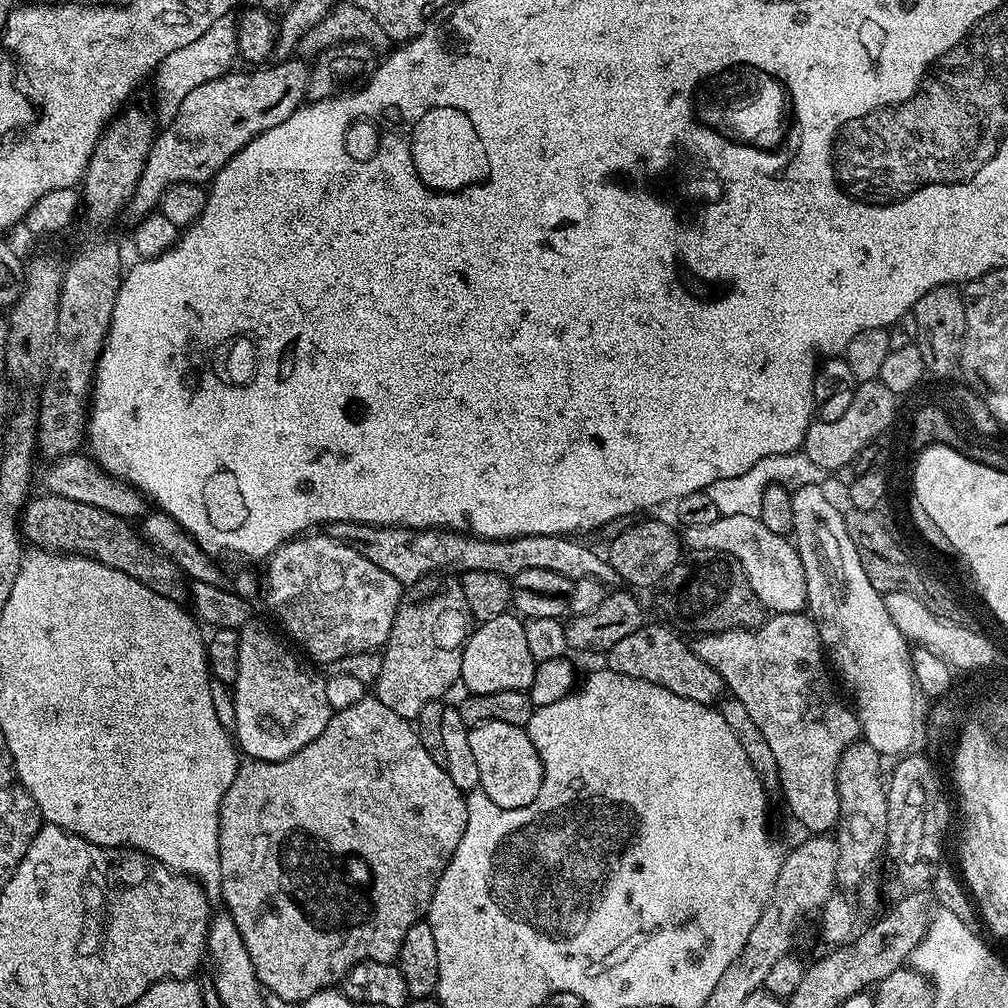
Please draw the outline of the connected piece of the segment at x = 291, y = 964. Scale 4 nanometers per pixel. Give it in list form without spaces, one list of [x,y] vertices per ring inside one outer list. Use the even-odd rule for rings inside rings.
[[[365,694],[358,702],[354,702],[354,706],[333,711],[326,730],[322,730],[322,734],[318,734],[314,742],[302,746],[302,750],[290,754],[290,758],[278,762],[248,760],[241,763],[220,807],[218,896],[219,899],[224,899],[224,904],[228,907],[225,908],[226,914],[234,918],[234,926],[238,926],[242,942],[246,942],[246,954],[250,954],[250,962],[254,962],[254,970],[261,985],[269,993],[299,1005],[314,994],[329,991],[333,986],[339,985],[344,975],[358,962],[395,961],[400,955],[406,930],[425,919],[434,898],[434,890],[454,850],[458,850],[458,842],[462,842],[467,819],[468,801],[465,793],[460,792],[454,782],[450,782],[450,774],[443,763],[435,760],[426,750],[426,746],[422,746],[419,731],[414,727],[413,721],[402,718],[402,714],[394,714],[390,706],[382,706],[382,702],[374,694]]]

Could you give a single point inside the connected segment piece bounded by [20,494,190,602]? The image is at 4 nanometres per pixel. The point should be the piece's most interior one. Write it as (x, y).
(54, 523)

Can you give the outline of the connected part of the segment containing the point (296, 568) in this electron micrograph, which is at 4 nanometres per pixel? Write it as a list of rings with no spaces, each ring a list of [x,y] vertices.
[[[304,534],[299,538],[293,538],[282,545],[278,551],[272,553],[267,561],[268,567],[268,608],[274,615],[280,619],[280,624],[317,660],[320,664],[335,665],[337,660],[346,658],[355,652],[374,652],[383,649],[384,644],[390,638],[390,632],[394,626],[394,618],[398,614],[402,603],[402,586],[390,574],[386,574],[386,570],[374,566],[374,562],[370,562],[370,558],[366,558],[362,554],[358,554],[358,550],[354,550],[348,544],[344,544],[340,540],[335,540],[330,534],[324,536],[316,536],[320,534]]]

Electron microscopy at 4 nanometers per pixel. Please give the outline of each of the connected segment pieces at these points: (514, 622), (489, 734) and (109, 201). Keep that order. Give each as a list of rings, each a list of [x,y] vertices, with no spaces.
[[[505,614],[477,623],[473,627],[468,641],[464,643],[459,679],[459,683],[465,684],[471,695],[498,694],[502,690],[522,692],[530,688],[538,663],[530,654],[524,623],[515,614]]]
[[[486,722],[468,729],[470,738],[470,754],[474,754],[474,762],[478,762],[479,788],[494,802],[494,806],[503,808],[521,808],[530,806],[534,798],[538,798],[538,790],[544,781],[544,760],[542,752],[536,749],[534,741],[528,737],[529,733],[518,726],[510,726],[510,722]]]
[[[128,106],[108,121],[108,127],[94,146],[94,154],[84,171],[82,208],[88,211],[92,224],[108,224],[119,212],[123,213],[136,192],[142,170],[148,161],[153,141],[158,135],[157,121],[144,108]]]

